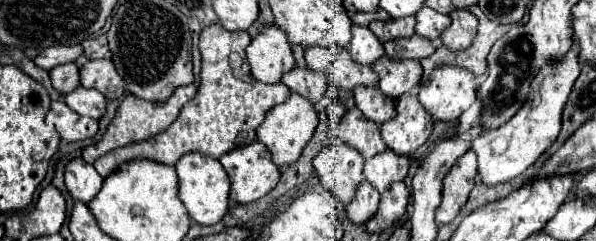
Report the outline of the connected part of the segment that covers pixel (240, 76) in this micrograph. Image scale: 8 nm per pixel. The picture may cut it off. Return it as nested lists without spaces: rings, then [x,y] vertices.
[[[219,23],[207,25],[199,33],[199,51],[201,51],[201,85],[197,95],[183,105],[177,121],[165,129],[165,133],[157,133],[153,143],[139,141],[121,149],[113,149],[105,157],[99,157],[93,167],[101,177],[113,173],[121,163],[129,159],[151,159],[165,165],[175,165],[177,159],[185,153],[203,153],[219,159],[235,147],[243,147],[255,141],[255,131],[265,119],[267,111],[279,103],[283,103],[291,91],[285,83],[265,85],[253,78],[250,66],[243,51],[249,45],[251,37],[247,31],[227,31]]]

